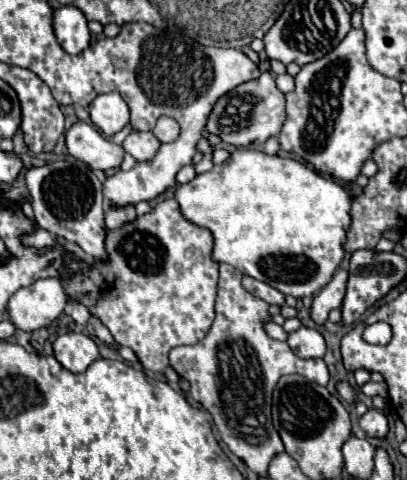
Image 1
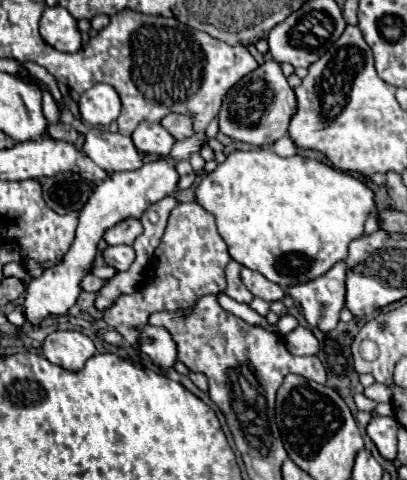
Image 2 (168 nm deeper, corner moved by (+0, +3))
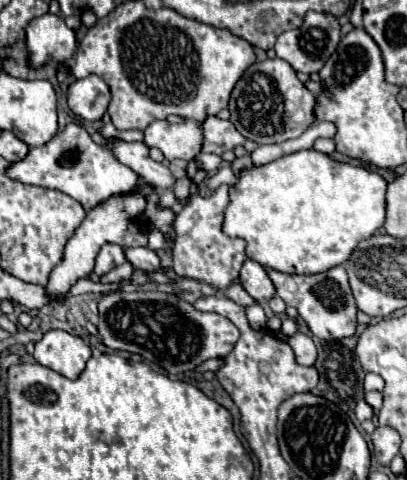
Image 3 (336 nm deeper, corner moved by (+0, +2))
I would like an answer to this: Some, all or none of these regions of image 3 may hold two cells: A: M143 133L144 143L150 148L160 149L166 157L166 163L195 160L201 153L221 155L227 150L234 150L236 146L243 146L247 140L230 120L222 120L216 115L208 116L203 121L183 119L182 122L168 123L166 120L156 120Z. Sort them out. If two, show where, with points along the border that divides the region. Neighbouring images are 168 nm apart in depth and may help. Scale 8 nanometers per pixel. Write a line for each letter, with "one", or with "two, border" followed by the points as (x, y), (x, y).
A: two, border (203, 121), (203, 137), (201, 152)

